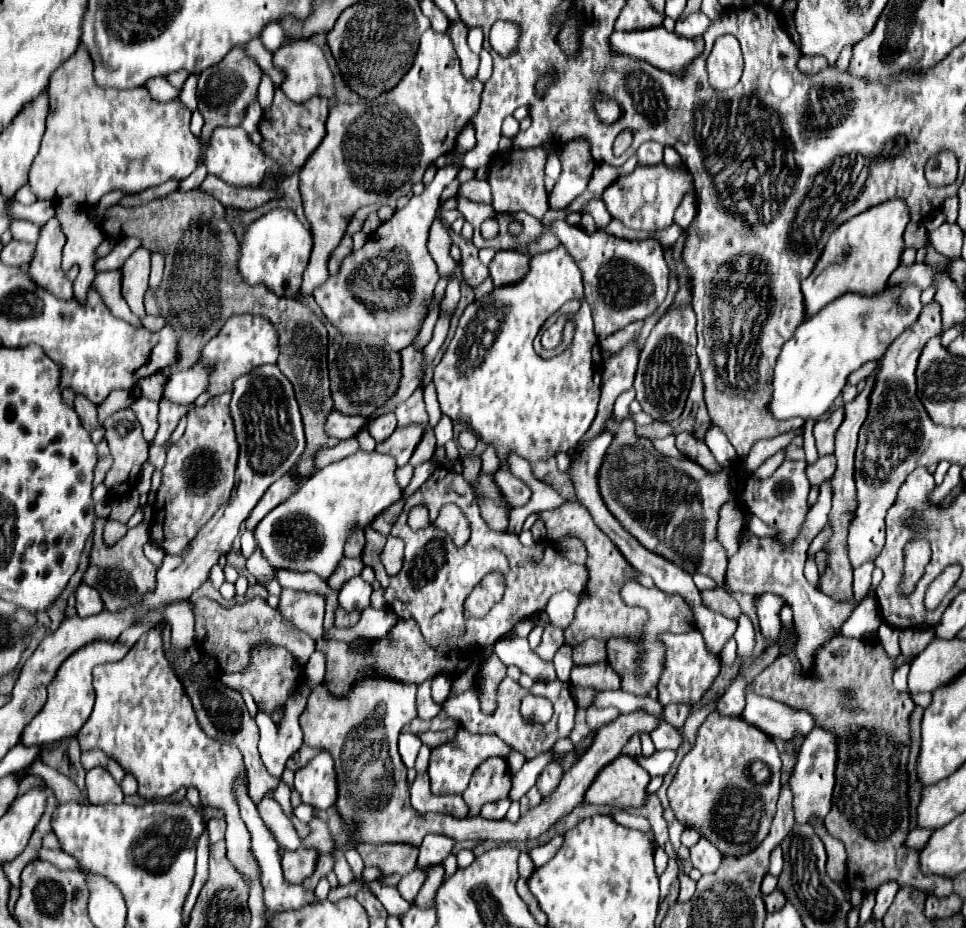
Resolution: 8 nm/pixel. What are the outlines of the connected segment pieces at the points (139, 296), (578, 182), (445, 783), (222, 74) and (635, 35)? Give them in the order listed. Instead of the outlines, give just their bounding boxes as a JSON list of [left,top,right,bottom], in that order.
[[123,248,149,316],[549,140,595,210],[427,728,511,796],[199,48,261,140],[611,26,703,76]]

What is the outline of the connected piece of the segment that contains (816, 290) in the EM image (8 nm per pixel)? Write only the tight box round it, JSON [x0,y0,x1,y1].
[801,200,911,316]

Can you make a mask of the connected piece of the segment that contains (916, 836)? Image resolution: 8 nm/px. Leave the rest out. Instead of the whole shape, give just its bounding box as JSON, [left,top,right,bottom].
[907,828,933,848]

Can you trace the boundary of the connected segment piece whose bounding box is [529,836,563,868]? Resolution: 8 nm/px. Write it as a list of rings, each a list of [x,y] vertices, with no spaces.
[[[553,836],[547,844],[533,848],[533,850],[529,852],[529,856],[531,856],[531,860],[535,862],[535,866],[539,868],[539,866],[547,864],[547,862],[555,856],[555,852],[559,850],[559,846],[561,846],[561,844],[563,844],[563,836]]]

